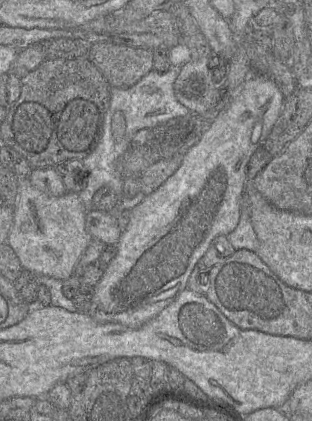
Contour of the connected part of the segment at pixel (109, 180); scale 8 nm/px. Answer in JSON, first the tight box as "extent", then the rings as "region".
{"extent":[78,65,190,212],"region":[[[172,65],[166,72],[152,70],[132,87],[110,87],[110,104],[104,117],[103,134],[96,148],[82,159],[89,175],[86,187],[78,195],[87,212],[94,209],[94,194],[103,186],[111,188],[118,199],[123,196],[124,177],[119,171],[119,160],[130,148],[132,137],[138,130],[153,129],[170,119],[190,113],[174,93],[174,82],[180,69],[181,67]]]}

